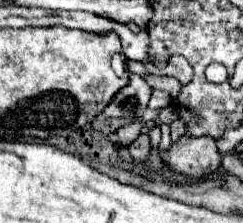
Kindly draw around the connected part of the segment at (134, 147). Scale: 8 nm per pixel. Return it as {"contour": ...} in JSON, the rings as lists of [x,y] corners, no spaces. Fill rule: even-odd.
{"contour":[[[140,135],[136,141],[132,141],[128,147],[128,153],[134,157],[134,161],[138,161],[138,167],[142,167],[142,163],[146,161],[146,155],[148,155],[148,151],[150,151],[150,139],[148,139],[148,135]]]}

